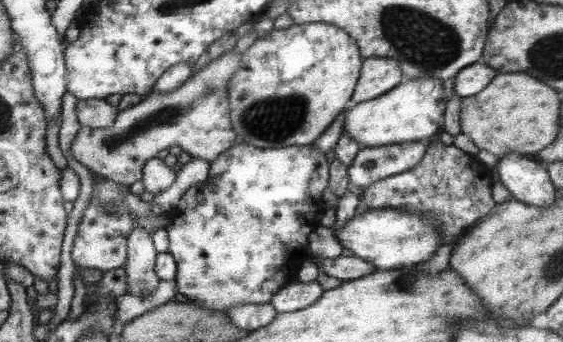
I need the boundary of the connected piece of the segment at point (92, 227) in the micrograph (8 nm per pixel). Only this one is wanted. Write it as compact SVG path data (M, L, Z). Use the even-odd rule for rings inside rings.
M101 179L91 185L92 193L87 206L82 211L82 217L77 227L71 248L71 259L74 267L95 269L100 272L123 267L127 261L127 243L129 234L132 233L135 222L127 214L127 207L121 203L123 194L129 186L113 183L112 180ZM107 203L113 203L118 208L118 213L109 214L104 210Z

